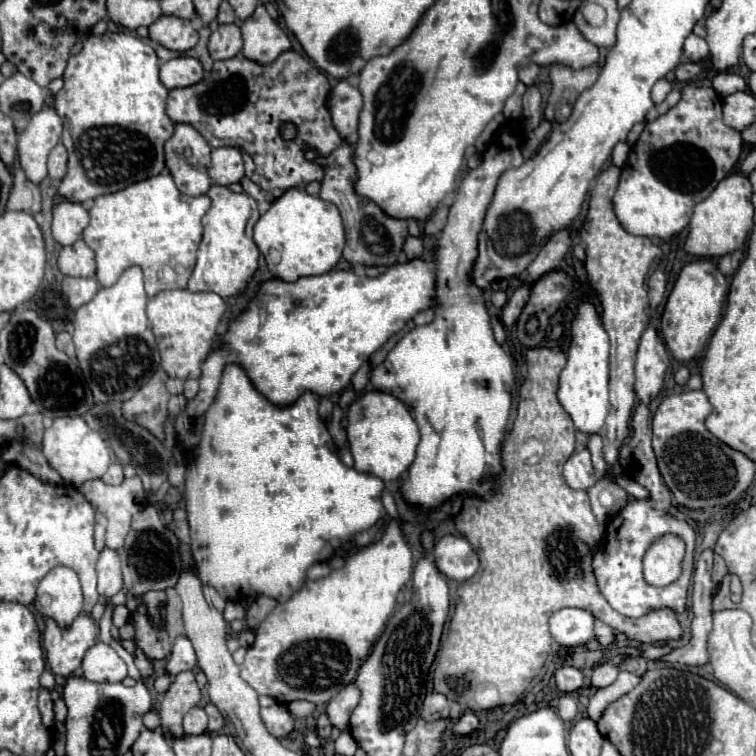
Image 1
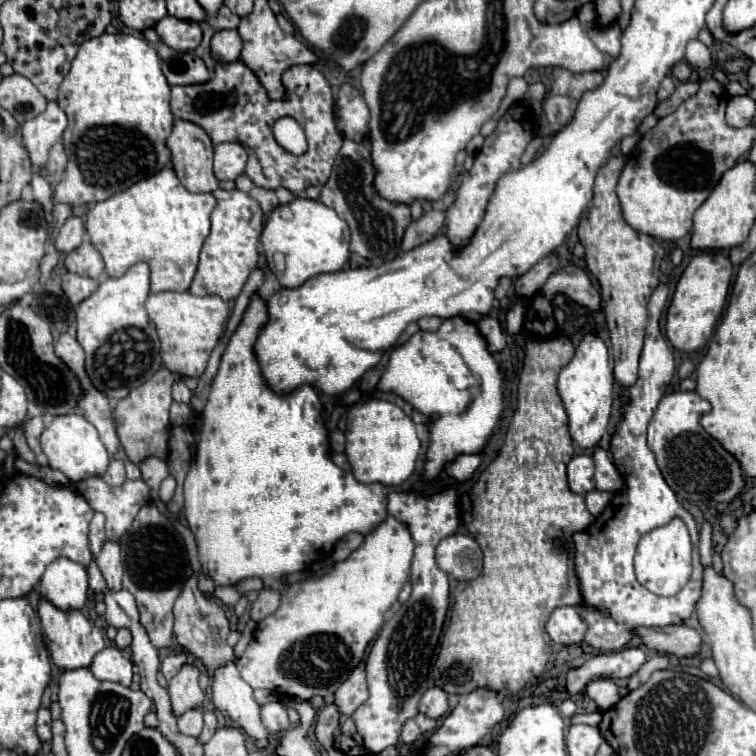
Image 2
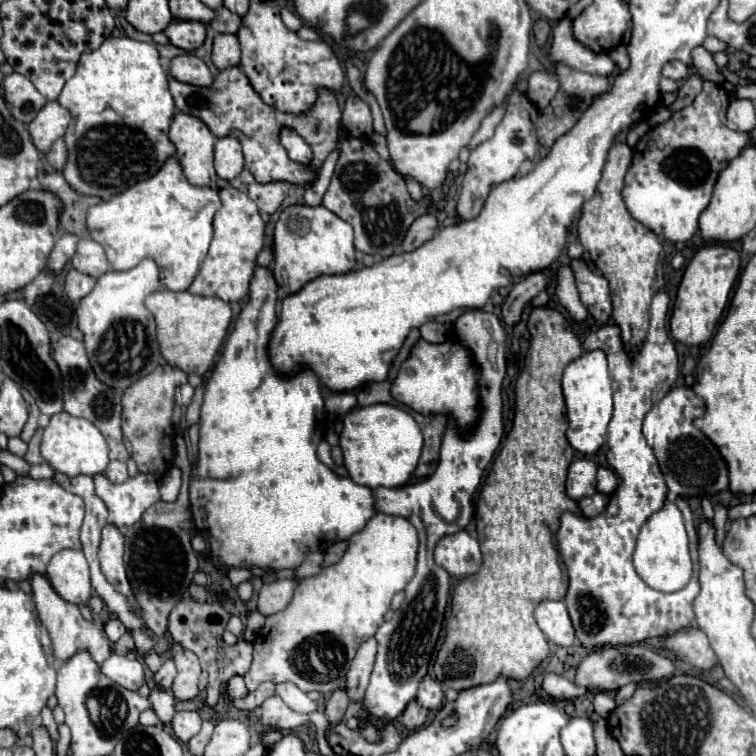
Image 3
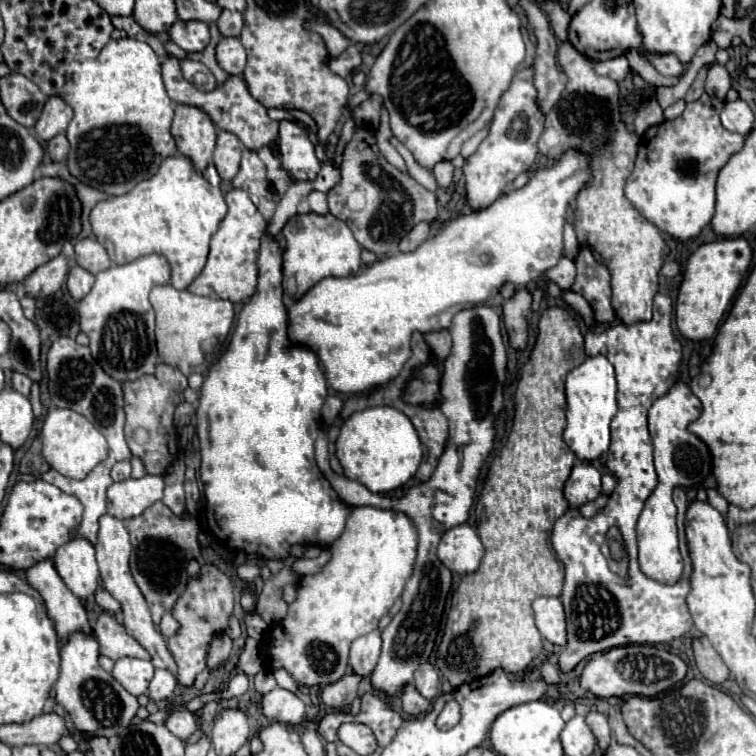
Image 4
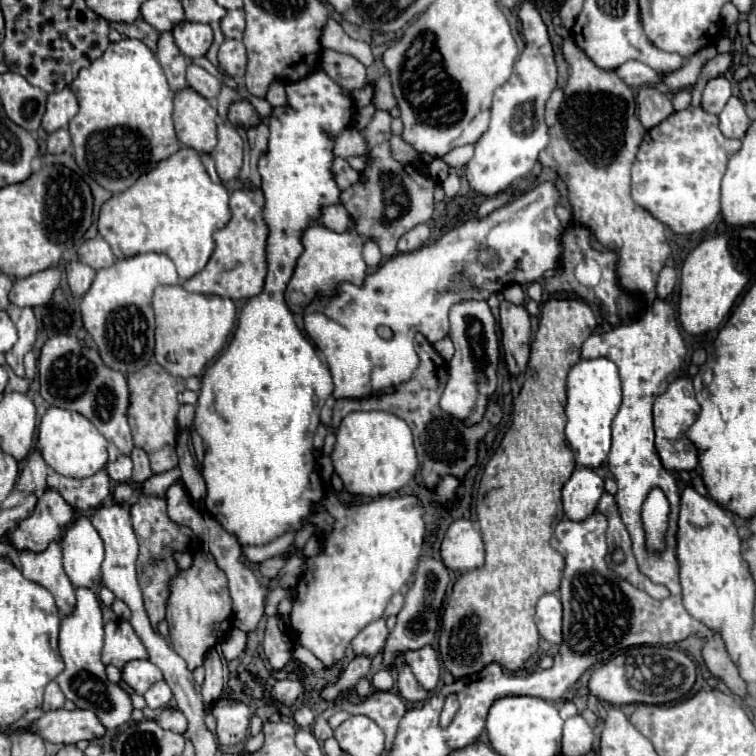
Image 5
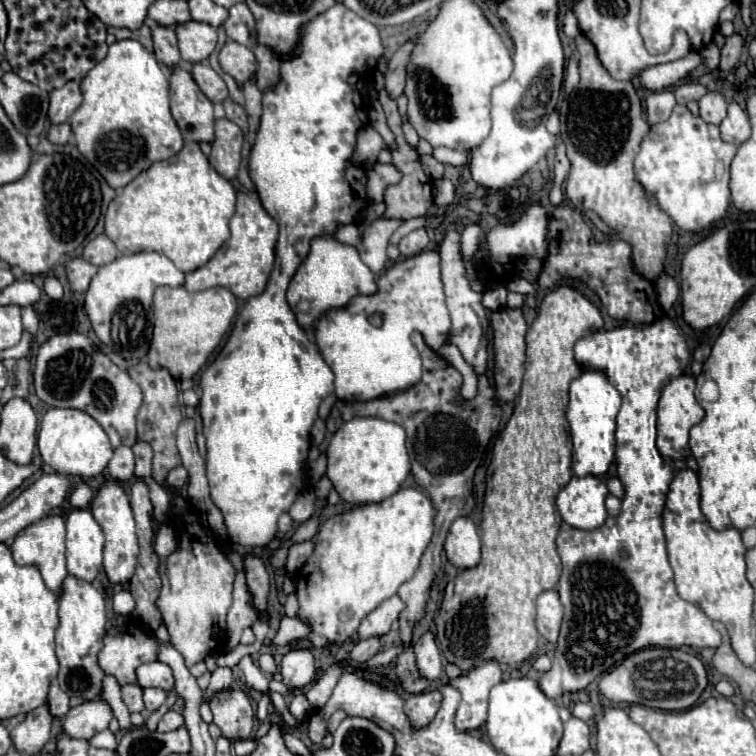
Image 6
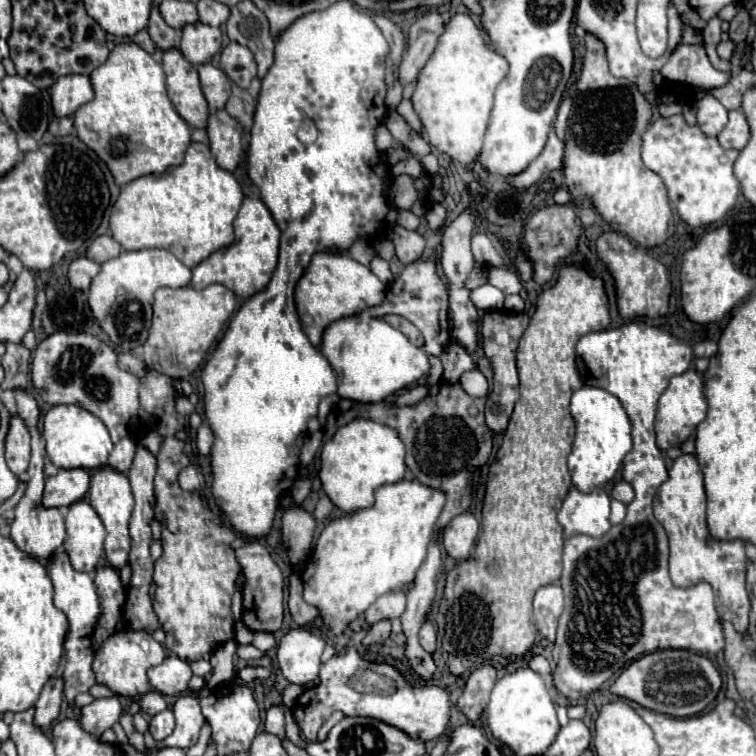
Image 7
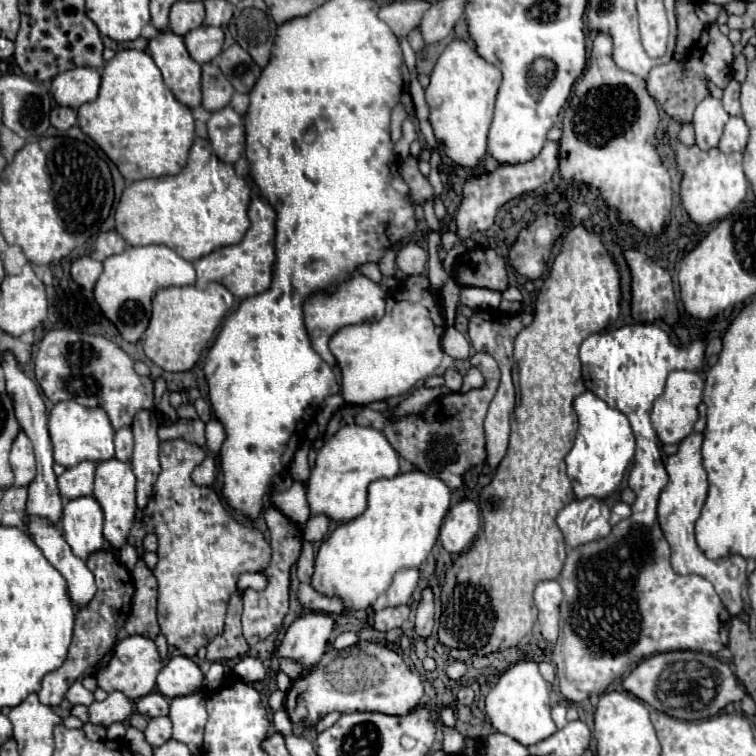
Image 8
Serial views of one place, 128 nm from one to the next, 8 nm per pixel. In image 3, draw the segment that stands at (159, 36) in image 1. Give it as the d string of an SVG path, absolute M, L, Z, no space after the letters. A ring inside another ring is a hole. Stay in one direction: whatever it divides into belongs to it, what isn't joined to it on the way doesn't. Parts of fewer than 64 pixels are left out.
M172 20L164 34L168 36L170 44L176 48L182 48L186 52L192 52L202 46L206 36L206 26L202 22L184 22L184 20ZM180 54L172 58L168 74L178 82L186 82L194 86L210 86L214 80L208 66L198 56L192 56L192 54Z

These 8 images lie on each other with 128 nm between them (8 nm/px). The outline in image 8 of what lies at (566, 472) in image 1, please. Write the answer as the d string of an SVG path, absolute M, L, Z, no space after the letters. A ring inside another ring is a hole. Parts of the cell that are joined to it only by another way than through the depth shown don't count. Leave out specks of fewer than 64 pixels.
M584 498L584 500L572 500L568 506L564 506L556 516L556 524L562 530L566 544L576 548L584 542L604 538L612 528L608 518L610 518L610 508L604 500ZM594 504L600 504L600 516L588 520L586 514Z

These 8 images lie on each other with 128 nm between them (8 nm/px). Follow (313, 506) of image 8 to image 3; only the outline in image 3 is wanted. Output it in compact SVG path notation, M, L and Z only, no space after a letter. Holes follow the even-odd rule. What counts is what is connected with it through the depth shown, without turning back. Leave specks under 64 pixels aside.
M372 404L354 408L344 418L340 446L344 452L344 466L356 484L372 490L378 486L396 488L404 486L416 470L422 450L422 432L408 412L390 404Z

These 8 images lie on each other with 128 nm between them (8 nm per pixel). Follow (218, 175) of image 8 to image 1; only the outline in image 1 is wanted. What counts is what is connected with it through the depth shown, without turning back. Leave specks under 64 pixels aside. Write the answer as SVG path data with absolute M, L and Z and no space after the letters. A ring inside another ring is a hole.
M168 170L118 190L116 194L96 198L90 208L90 224L84 228L82 240L96 256L96 276L100 286L112 286L128 266L140 266L148 298L154 298L166 288L186 288L202 238L202 216L208 208L208 196L192 198L178 192ZM164 268L174 270L172 280L162 280Z

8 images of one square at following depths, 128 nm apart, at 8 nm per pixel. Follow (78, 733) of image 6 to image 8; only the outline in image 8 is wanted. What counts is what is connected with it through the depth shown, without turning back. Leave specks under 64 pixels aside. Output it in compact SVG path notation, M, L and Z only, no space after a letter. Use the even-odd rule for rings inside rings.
M110 692L104 702L90 704L90 722L98 726L110 726L114 722L124 722L132 714L130 700L120 692Z

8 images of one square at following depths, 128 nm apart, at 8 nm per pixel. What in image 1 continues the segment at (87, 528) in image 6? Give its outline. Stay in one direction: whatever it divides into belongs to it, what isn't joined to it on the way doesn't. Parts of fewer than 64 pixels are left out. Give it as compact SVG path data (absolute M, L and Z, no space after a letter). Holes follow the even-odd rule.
M66 566L52 568L38 586L34 608L44 618L52 618L58 626L70 626L82 612L78 574Z

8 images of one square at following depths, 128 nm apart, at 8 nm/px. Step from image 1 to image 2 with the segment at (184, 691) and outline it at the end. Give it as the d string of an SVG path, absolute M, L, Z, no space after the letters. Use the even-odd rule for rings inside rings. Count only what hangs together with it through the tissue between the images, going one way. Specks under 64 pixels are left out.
M190 664L182 666L182 670L168 682L168 694L174 716L200 706L204 700L204 692L198 686L198 668Z

